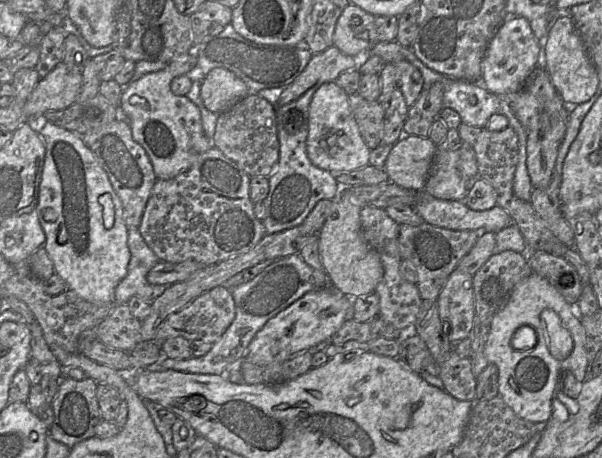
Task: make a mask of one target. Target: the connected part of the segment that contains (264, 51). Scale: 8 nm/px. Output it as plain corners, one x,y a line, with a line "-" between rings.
230,23
216,35
208,35
201,45
195,47
196,69
204,77
215,68
225,68
236,74
248,87
249,94
260,90
287,87
304,71
313,53
301,46
260,45
244,38

